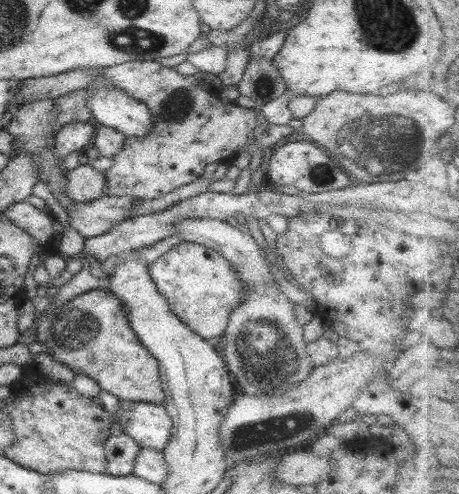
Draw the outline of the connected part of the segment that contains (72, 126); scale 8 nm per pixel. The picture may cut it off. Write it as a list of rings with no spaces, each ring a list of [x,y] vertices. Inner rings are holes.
[[[68,122],[54,134],[53,146],[54,155],[58,156],[60,161],[64,160],[66,156],[72,152],[79,152],[90,142],[92,134],[96,129],[92,122]]]

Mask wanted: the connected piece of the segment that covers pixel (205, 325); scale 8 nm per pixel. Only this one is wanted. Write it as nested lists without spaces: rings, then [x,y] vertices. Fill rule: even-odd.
[[[181,241],[148,269],[158,292],[169,302],[170,311],[205,339],[224,336],[232,311],[247,296],[247,284],[233,271],[231,262],[207,246]]]

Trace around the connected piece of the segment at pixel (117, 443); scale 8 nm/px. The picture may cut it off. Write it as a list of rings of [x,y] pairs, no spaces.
[[[125,432],[112,434],[105,442],[106,468],[104,473],[110,476],[130,475],[140,447]]]

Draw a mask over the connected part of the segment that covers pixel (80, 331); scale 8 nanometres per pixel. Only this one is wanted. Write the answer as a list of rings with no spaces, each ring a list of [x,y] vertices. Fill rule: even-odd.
[[[107,289],[84,292],[66,305],[52,308],[54,291],[46,317],[38,323],[38,342],[46,344],[55,360],[71,368],[76,374],[93,378],[102,390],[114,394],[121,401],[164,404],[165,392],[159,375],[158,361],[139,340],[131,327],[120,300]]]

